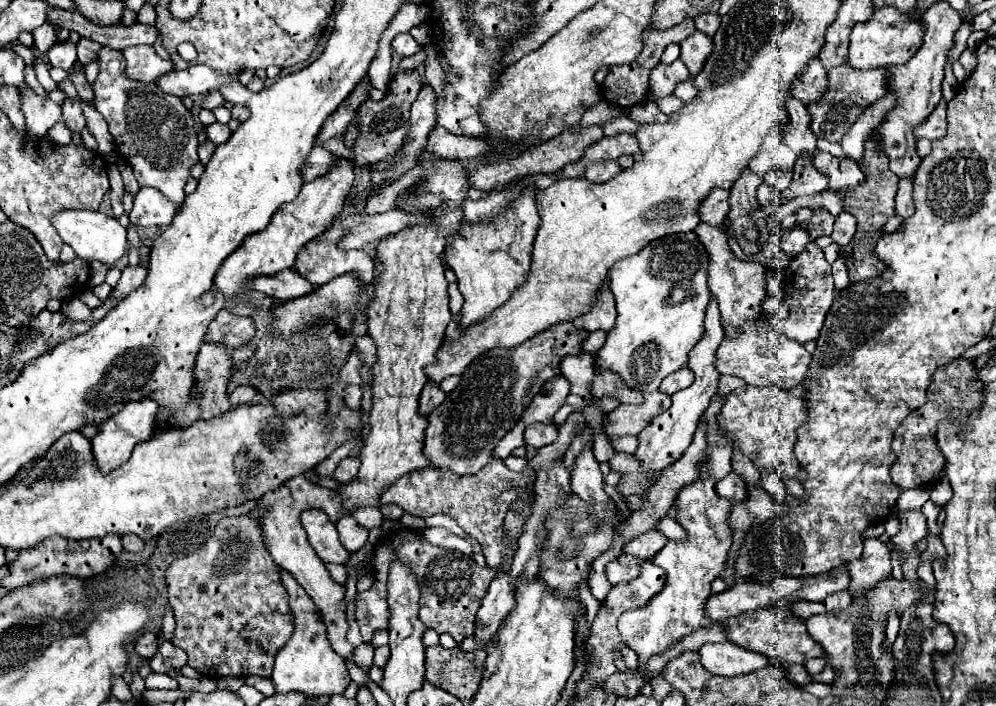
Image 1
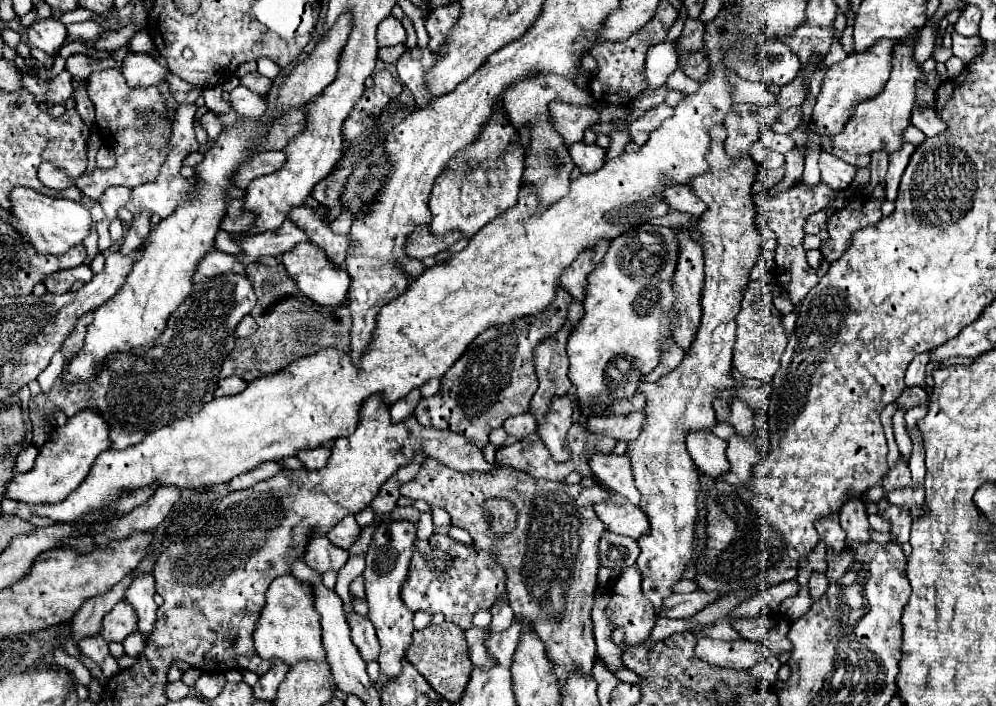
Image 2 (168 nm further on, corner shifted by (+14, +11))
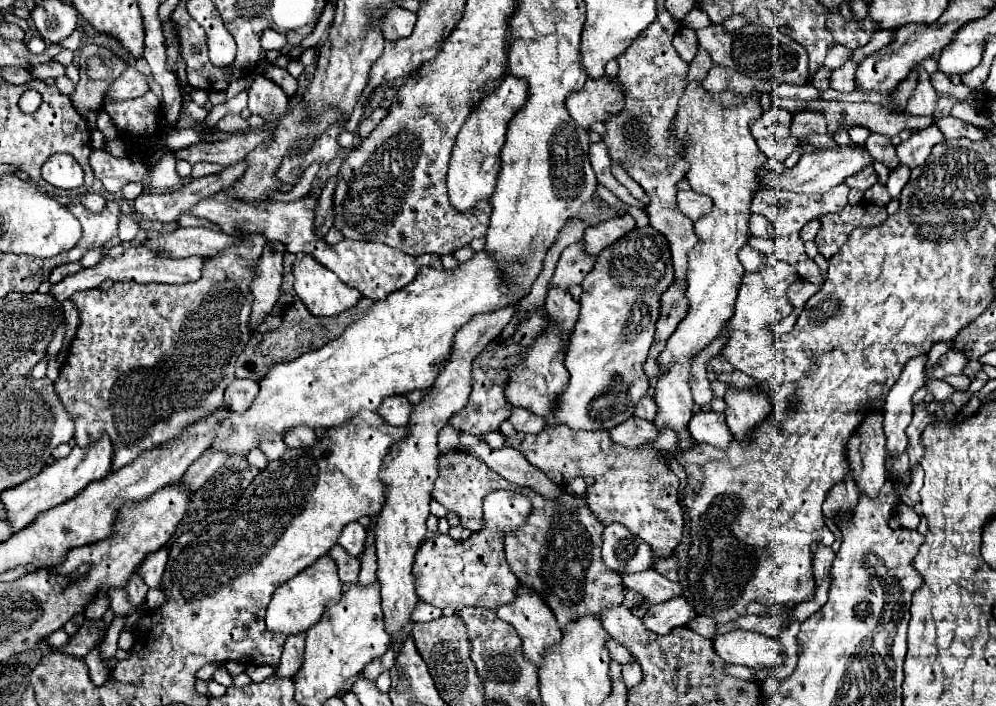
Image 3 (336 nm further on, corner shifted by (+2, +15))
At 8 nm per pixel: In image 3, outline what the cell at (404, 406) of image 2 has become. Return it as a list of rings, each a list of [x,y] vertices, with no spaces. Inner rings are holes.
[[[397,395],[397,397],[389,397],[381,403],[379,407],[379,415],[389,423],[389,425],[407,425],[409,423],[409,415],[413,411],[413,405],[409,403],[409,399],[405,395]]]

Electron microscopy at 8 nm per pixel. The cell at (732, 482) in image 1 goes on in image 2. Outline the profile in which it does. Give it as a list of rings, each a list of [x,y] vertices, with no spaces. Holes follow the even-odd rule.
[[[691,431],[685,437],[685,443],[693,463],[707,477],[719,477],[729,471],[729,461],[725,457],[725,449],[727,449],[725,439],[719,439],[711,431]]]

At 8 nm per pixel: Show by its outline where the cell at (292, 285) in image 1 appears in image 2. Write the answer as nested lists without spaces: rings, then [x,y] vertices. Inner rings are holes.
[[[213,249],[209,251],[195,267],[195,273],[193,273],[193,283],[199,283],[203,281],[205,277],[215,277],[219,273],[245,273],[245,267],[233,257],[233,255],[227,255],[219,249]]]

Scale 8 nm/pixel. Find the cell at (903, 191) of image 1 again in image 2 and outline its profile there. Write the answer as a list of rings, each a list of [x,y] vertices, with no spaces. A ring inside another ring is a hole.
[[[903,143],[901,149],[897,149],[895,153],[889,155],[889,171],[887,171],[887,181],[885,181],[885,193],[887,193],[887,201],[895,201],[897,197],[897,187],[901,181],[901,175],[913,155],[917,147],[913,143]]]

